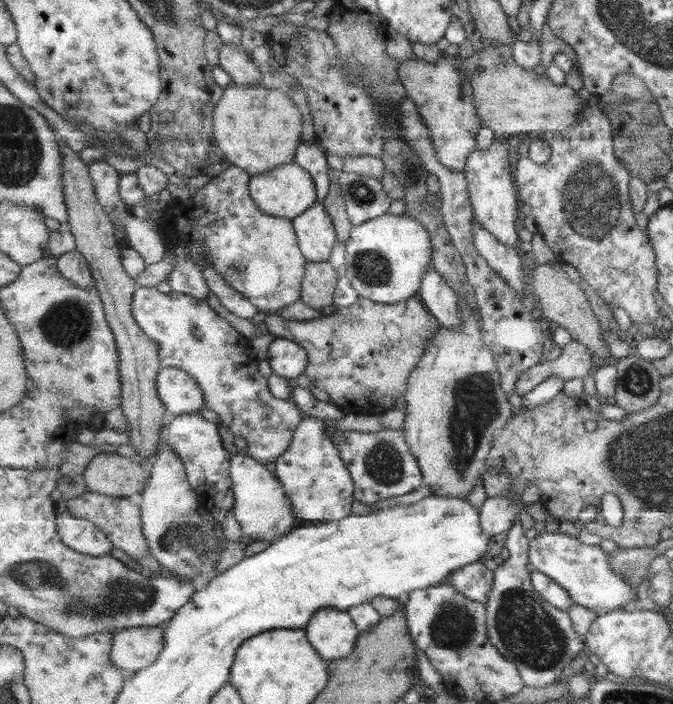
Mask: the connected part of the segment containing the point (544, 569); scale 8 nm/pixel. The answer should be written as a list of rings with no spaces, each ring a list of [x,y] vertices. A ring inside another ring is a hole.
[[[543,533],[530,540],[530,563],[535,570],[547,574],[554,582],[563,586],[574,603],[589,608],[597,614],[620,609],[637,610],[631,603],[637,601],[637,590],[633,590],[625,575],[617,574],[610,563],[610,555],[599,545],[583,544],[581,540],[562,533]]]

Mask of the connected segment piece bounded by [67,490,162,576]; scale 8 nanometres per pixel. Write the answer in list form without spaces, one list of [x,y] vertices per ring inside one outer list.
[[[91,490],[67,500],[68,512],[77,518],[85,518],[94,522],[114,543],[117,548],[128,552],[142,566],[144,573],[152,576],[161,568],[161,563],[150,553],[147,537],[142,527],[142,510],[127,497],[106,495]]]

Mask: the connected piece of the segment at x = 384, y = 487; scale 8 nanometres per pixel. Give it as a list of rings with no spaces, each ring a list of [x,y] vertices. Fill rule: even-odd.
[[[384,428],[368,433],[345,431],[344,438],[346,439],[338,444],[338,449],[355,481],[354,500],[373,505],[385,498],[409,494],[425,484],[420,462],[410,449],[403,430]]]

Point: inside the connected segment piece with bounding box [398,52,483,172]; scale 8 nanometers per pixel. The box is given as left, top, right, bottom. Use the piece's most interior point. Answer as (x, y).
(443, 92)

